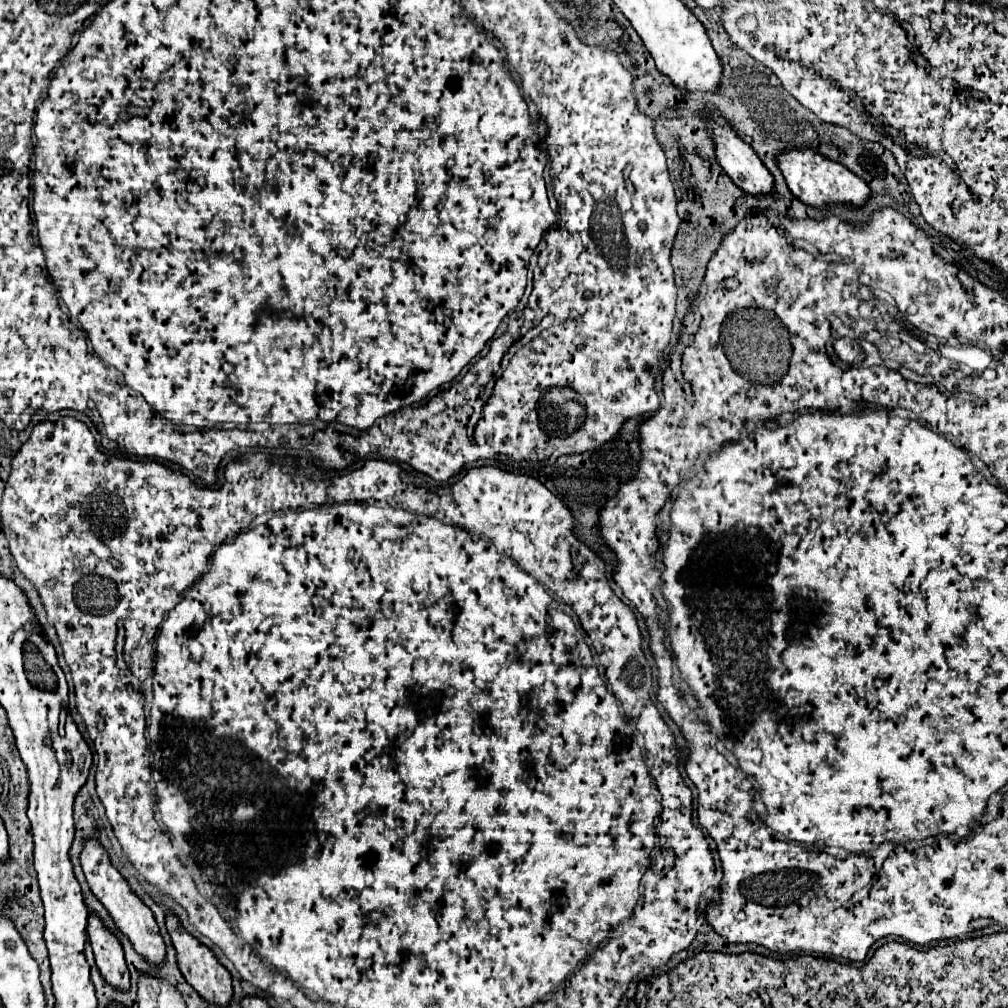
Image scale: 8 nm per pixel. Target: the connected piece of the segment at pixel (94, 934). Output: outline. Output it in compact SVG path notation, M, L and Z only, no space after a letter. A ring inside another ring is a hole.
M90 916L88 936L90 936L96 966L98 966L100 974L102 974L102 978L114 990L126 992L130 988L130 972L128 972L128 966L124 962L122 946L116 940L116 936L110 934L96 916Z

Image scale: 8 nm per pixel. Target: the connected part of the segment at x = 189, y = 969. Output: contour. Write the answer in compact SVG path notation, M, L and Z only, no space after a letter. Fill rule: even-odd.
M170 912L166 914L166 928L168 928L168 934L172 938L172 944L176 948L176 956L178 956L178 966L180 966L180 972L184 974L186 982L200 994L202 1000L210 1002L210 1004L218 1004L218 1006L230 1006L232 1002L232 976L230 972L216 960L214 952L210 948L206 948L204 944L200 944L194 936L190 936L178 922L178 918Z

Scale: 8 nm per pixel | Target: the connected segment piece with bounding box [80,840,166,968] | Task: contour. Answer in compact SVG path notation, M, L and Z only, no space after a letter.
M88 840L88 844L84 844L84 850L80 854L82 860L82 868L84 868L84 876L88 880L88 886L92 890L92 894L104 904L104 908L108 910L108 914L112 916L116 928L128 936L128 940L132 942L134 950L152 966L162 966L164 958L166 958L166 946L164 940L160 936L160 928L154 920L154 914L150 912L150 908L130 890L130 886L126 884L126 880L120 876L120 872L110 864L104 848L100 846L98 840Z

